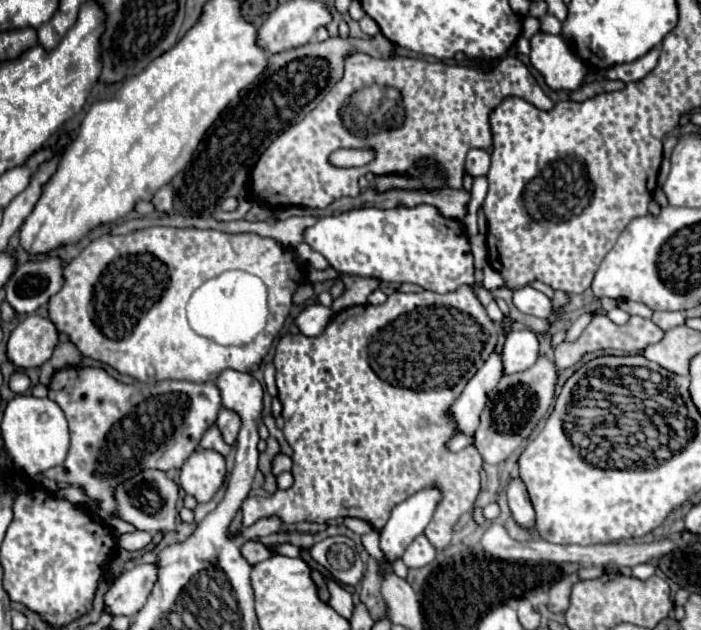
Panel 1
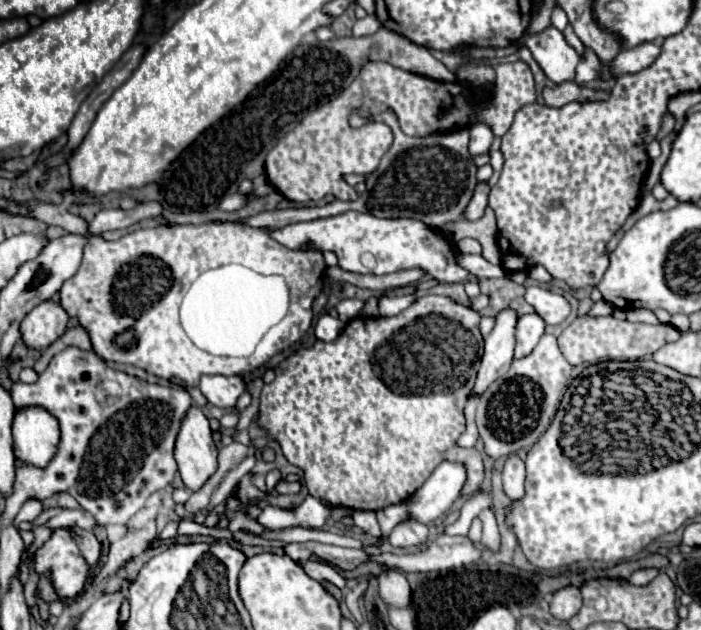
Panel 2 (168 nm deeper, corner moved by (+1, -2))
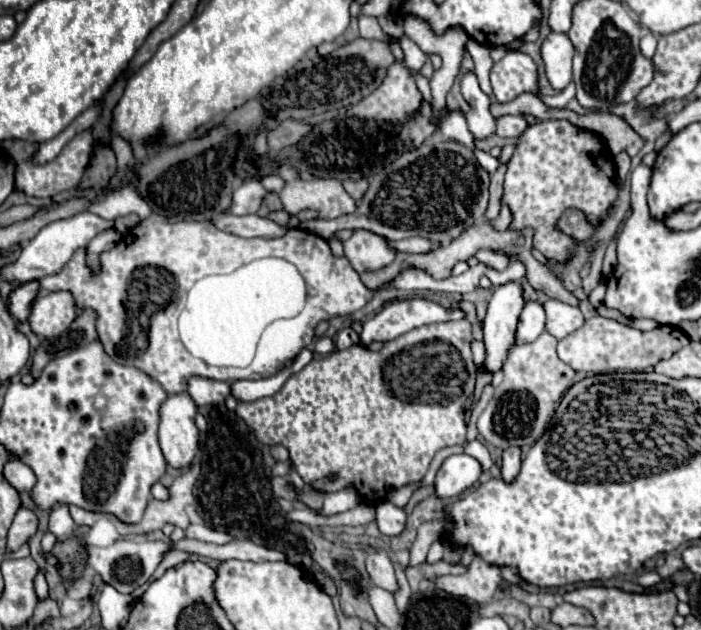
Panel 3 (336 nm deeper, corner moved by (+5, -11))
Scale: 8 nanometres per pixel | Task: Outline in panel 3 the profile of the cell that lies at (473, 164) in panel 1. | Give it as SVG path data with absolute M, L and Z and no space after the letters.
M474 73L462 75L462 95L470 103L470 111L464 115L468 121L468 129L474 135L474 139L488 139L496 131L496 119L490 113L492 99L482 93L478 79Z

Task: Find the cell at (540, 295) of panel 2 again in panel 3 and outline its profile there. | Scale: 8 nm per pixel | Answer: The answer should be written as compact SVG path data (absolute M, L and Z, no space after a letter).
M554 299L546 301L542 307L546 311L546 331L556 339L566 337L570 331L576 331L584 323L584 317L578 307L570 307Z

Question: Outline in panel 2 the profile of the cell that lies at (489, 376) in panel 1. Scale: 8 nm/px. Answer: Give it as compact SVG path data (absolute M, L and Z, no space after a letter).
M504 308L496 314L496 324L484 340L484 354L480 360L480 370L472 394L482 394L500 374L506 374L506 370L510 368L516 344L516 322L518 314L512 308Z

